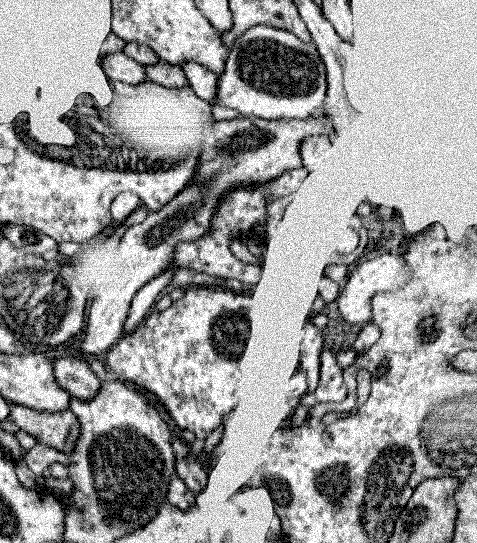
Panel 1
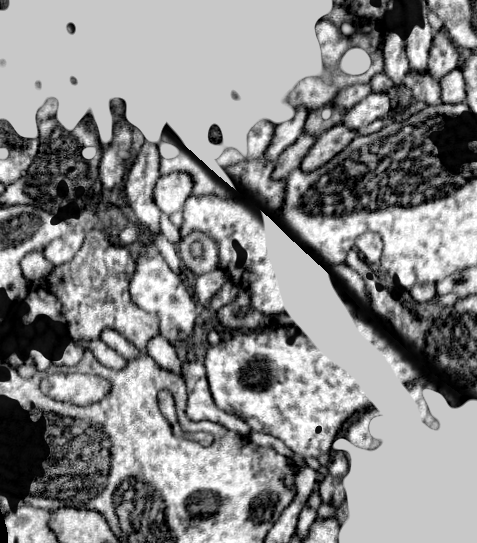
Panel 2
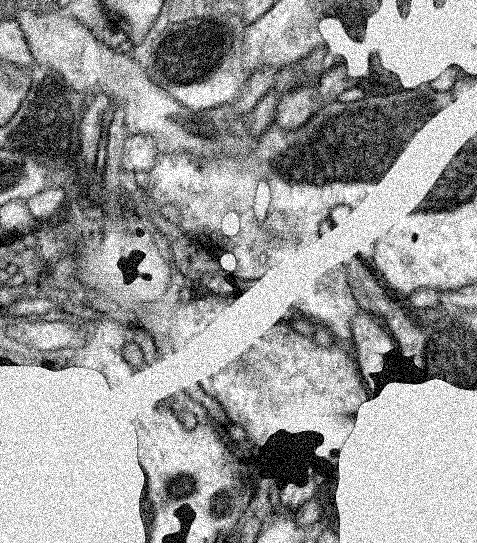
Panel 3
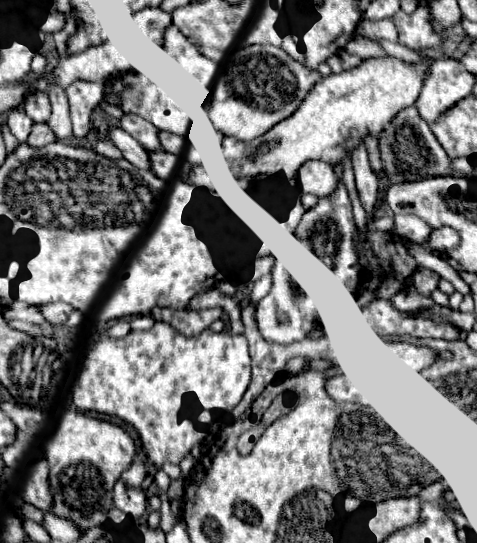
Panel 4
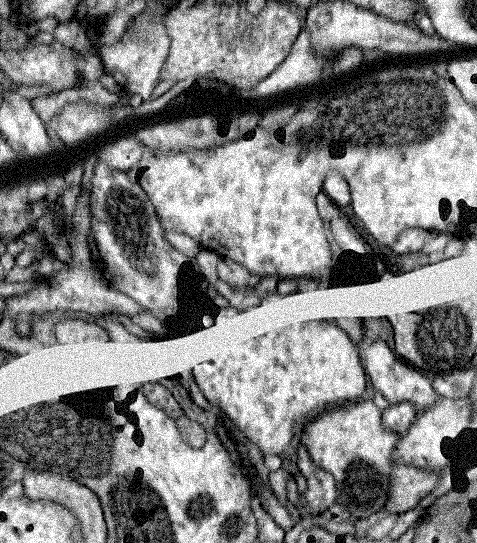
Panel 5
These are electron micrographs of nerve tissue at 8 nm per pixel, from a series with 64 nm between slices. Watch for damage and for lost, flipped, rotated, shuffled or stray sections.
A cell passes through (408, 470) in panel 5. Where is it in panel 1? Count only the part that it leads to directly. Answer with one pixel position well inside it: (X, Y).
(51, 429)

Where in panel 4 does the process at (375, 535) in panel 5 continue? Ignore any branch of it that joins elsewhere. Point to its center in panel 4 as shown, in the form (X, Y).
(56, 528)

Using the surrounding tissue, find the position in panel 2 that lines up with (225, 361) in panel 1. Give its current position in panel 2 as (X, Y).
(270, 397)

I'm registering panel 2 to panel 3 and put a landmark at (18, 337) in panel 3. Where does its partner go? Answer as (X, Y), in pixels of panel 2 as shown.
(57, 395)

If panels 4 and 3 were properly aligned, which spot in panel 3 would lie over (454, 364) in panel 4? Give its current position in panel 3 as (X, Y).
(7, 341)

